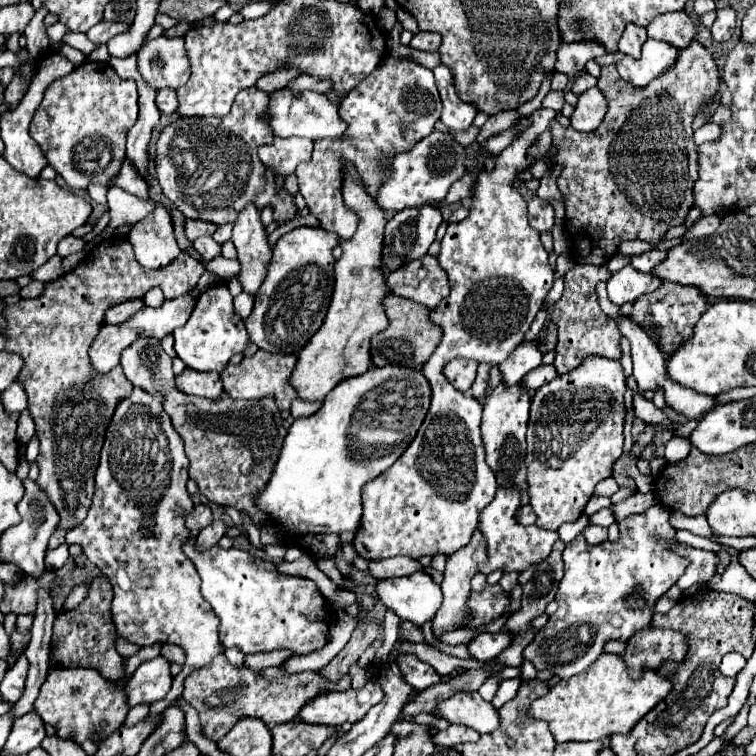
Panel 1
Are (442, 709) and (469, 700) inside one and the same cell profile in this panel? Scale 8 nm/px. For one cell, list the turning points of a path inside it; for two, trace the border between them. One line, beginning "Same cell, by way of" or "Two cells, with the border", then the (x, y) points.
Same cell, by way of (460, 706)

